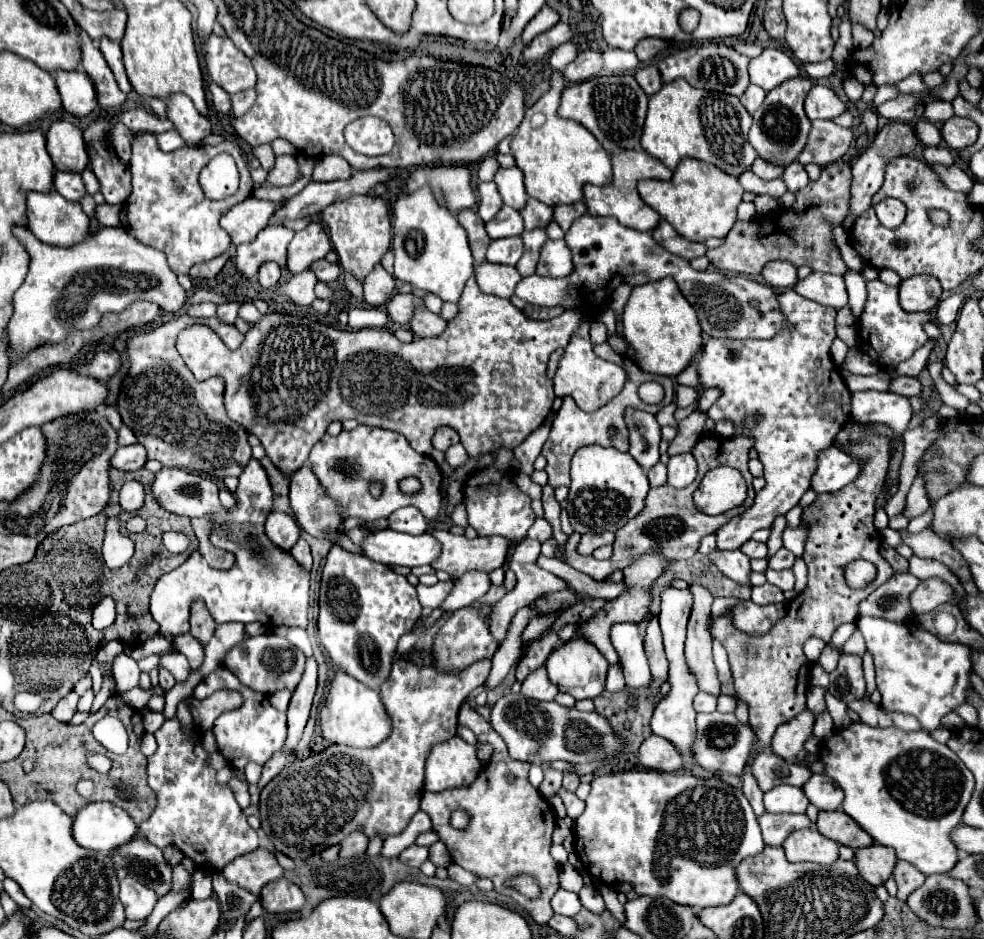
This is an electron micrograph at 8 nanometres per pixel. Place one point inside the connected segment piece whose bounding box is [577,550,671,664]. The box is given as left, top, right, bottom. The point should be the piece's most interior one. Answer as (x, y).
(632, 606)

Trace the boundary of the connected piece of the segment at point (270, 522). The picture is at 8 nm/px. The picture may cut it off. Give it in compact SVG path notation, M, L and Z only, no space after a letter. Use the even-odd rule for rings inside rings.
M281 512L269 514L269 518L265 522L265 532L267 532L267 538L285 552L289 552L293 548L293 544L299 540L299 528L297 528L295 520Z

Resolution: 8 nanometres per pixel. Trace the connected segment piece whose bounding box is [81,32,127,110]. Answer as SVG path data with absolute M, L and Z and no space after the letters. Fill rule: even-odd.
M85 32L81 36L81 44L83 44L83 70L85 74L91 78L97 96L99 96L99 106L103 110L115 110L119 108L125 100L127 94L123 94L115 82L115 76L111 72L111 68L107 66L103 54L97 48L97 42L91 40Z

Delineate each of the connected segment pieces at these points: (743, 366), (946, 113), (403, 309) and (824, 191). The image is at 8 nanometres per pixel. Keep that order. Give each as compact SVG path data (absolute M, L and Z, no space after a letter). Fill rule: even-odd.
M793 288L777 292L777 300L785 324L793 324L793 330L785 328L771 340L709 338L697 360L697 396L707 388L721 390L715 402L717 412L709 412L709 418L713 422L731 420L735 434L753 440L767 480L765 488L757 492L755 504L715 532L717 548L723 550L741 548L755 530L769 528L777 516L787 514L801 500L811 486L819 452L831 448L835 436L851 420L851 390L829 354L837 310L811 302ZM749 416L757 418L753 428L745 426Z
M933 102L933 104L927 104L925 106L925 114L923 114L929 122L945 122L953 116L953 106L951 102Z
M393 294L385 302L385 312L393 318L393 322L397 322L401 326L407 326L415 306L423 306L421 298L417 298L413 294Z
M847 160L823 166L821 176L815 182L809 182L803 190L795 194L795 202L787 208L777 208L775 212L753 218L747 222L737 222L735 228L727 234L725 244L707 250L705 256L717 270L737 272L737 274L759 274L761 268L775 258L791 260L797 268L811 266L819 272L845 274L847 266L841 260L839 248L833 240L833 226L841 226L847 216L847 200L851 186L851 166Z

